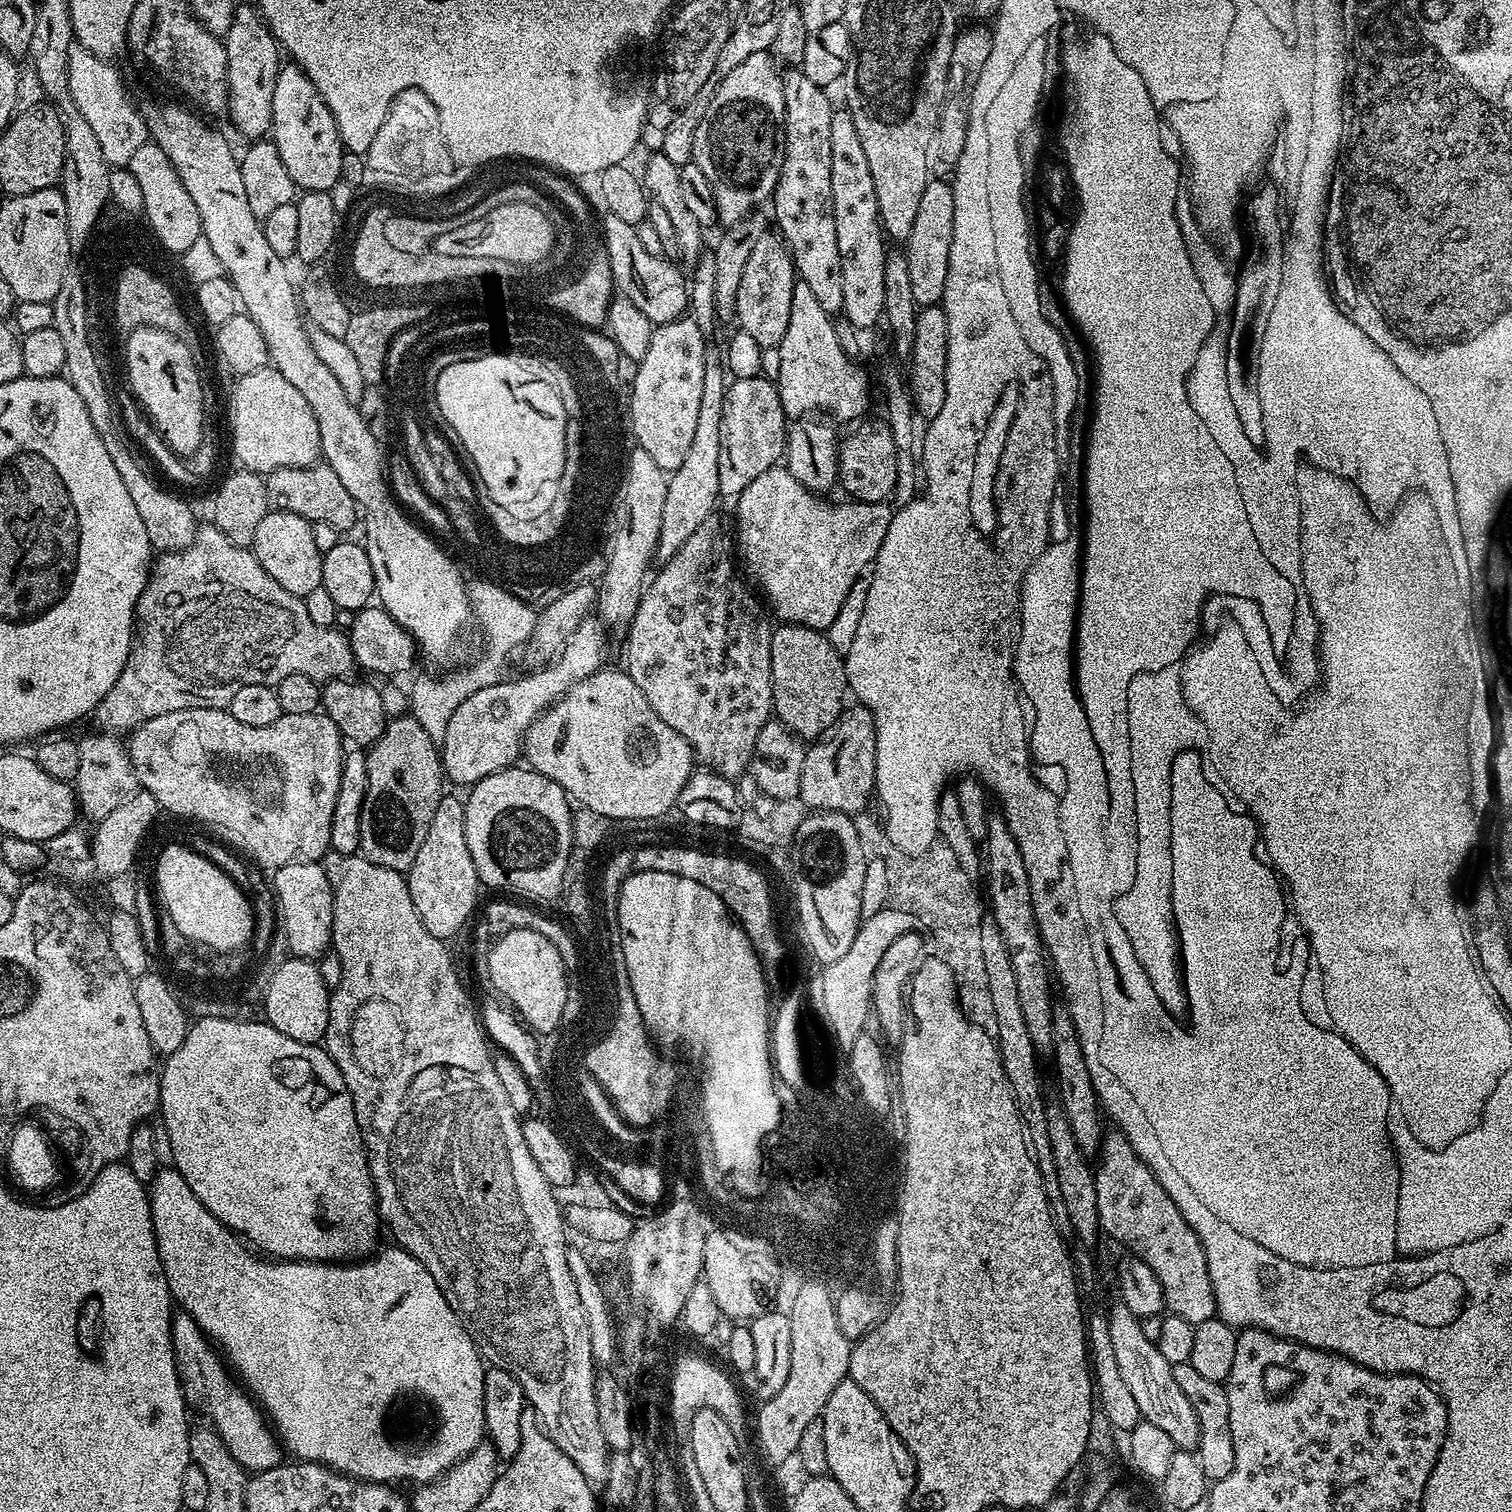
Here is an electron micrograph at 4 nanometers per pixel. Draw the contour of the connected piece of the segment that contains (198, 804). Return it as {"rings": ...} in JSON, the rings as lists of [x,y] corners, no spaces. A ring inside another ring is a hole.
{"rings":[[[187,708],[174,710],[170,714],[158,714],[158,718],[150,718],[146,723],[133,728],[126,740],[128,757],[136,771],[139,787],[145,792],[154,794],[165,813],[172,816],[185,816],[188,820],[197,820],[200,824],[212,828],[211,835],[220,843],[228,845],[241,857],[247,858],[253,865],[261,864],[264,868],[275,870],[291,864],[310,864],[323,861],[328,855],[330,842],[330,822],[334,816],[334,802],[338,796],[338,782],[342,782],[342,766],[346,751],[338,726],[330,722],[323,711],[317,710],[310,714],[282,714],[278,722],[270,722],[270,726],[242,726],[238,718],[234,718],[223,708]]]}

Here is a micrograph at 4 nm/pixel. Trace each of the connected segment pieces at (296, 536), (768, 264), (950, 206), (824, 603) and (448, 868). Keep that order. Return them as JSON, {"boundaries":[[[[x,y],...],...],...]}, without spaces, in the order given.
{"boundaries":[[[[269,510],[258,522],[258,530],[250,545],[250,550],[258,558],[262,570],[270,574],[282,586],[282,590],[290,590],[290,594],[306,597],[310,590],[318,590],[323,582],[322,545],[316,541],[313,525],[306,518],[289,512]]],[[[773,231],[758,238],[756,254],[746,264],[742,286],[739,287],[736,303],[736,322],[739,329],[750,335],[761,348],[770,350],[779,347],[790,322],[790,305],[797,275],[787,244]]],[[[929,179],[918,206],[918,215],[914,218],[914,230],[906,242],[906,255],[910,266],[910,287],[914,302],[920,308],[934,308],[943,301],[946,290],[946,270],[950,270],[950,242],[956,229],[956,189],[947,179]]],[[[777,466],[766,470],[766,474],[761,474],[758,478],[754,478],[754,482],[750,482],[750,486],[746,486],[746,490],[742,490],[742,494],[735,497],[736,504],[736,540],[734,536],[734,544],[738,549],[738,556],[744,559],[744,564],[748,567],[748,572],[754,579],[760,583],[760,588],[764,591],[764,596],[768,599],[767,607],[776,611],[777,621],[786,624],[801,624],[807,628],[818,628],[828,630],[828,627],[835,622],[840,616],[840,611],[844,608],[844,603],[848,600],[848,595],[852,592],[852,587],[856,584],[856,579],[860,575],[869,571],[870,565],[875,561],[878,550],[882,546],[882,538],[886,538],[886,530],[890,530],[890,522],[894,511],[891,503],[883,502],[876,504],[865,504],[859,502],[847,502],[848,504],[831,504],[830,501],[824,500],[823,495],[810,492],[808,487],[802,482],[798,482],[798,478],[794,478],[794,474],[790,474],[787,467]]],[[[441,795],[438,810],[434,810],[434,819],[430,821],[430,830],[426,830],[426,839],[414,857],[414,862],[408,868],[406,879],[410,898],[414,902],[414,910],[418,910],[418,918],[422,918],[422,926],[434,934],[434,938],[448,942],[457,931],[463,929],[476,908],[476,891],[481,891],[482,885],[474,858],[470,858],[470,846],[466,846],[466,810],[461,797]]]]}

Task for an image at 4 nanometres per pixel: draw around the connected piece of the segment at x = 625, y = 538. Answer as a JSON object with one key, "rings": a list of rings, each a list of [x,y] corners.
{"rings":[[[638,446],[632,449],[624,482],[626,498],[622,530],[615,533],[612,549],[603,561],[594,605],[595,615],[613,637],[623,637],[627,633],[649,579],[648,563],[653,563],[662,530],[662,502],[666,502],[668,478],[669,473],[664,472],[646,450]]]}

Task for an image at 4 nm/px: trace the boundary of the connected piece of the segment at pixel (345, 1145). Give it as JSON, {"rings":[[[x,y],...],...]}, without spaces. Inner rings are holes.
{"rings":[[[217,1016],[199,1017],[189,1027],[182,1046],[174,1050],[163,1061],[159,1069],[160,1102],[158,1116],[170,1134],[171,1149],[174,1152],[174,1167],[186,1178],[186,1186],[194,1190],[198,1202],[214,1214],[220,1223],[239,1234],[249,1245],[255,1246],[261,1253],[281,1260],[322,1260],[325,1262],[356,1262],[367,1258],[377,1251],[376,1239],[382,1232],[380,1213],[376,1211],[376,1191],[372,1185],[372,1175],[368,1169],[368,1152],[364,1149],[362,1134],[358,1130],[358,1118],[346,1090],[346,1082],[338,1066],[330,1059],[323,1047],[315,1044],[294,1042],[286,1038],[274,1026],[259,1019],[227,1020]]]}

